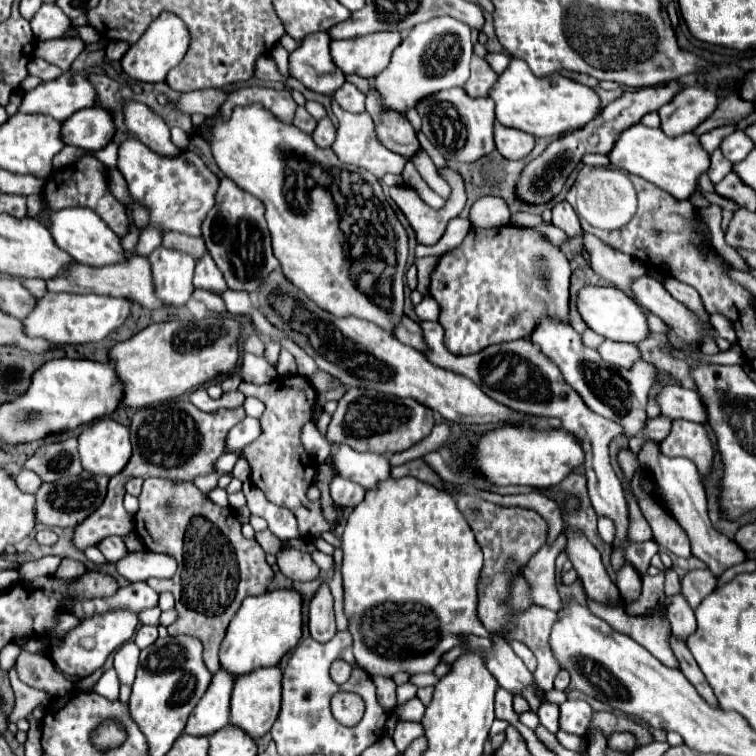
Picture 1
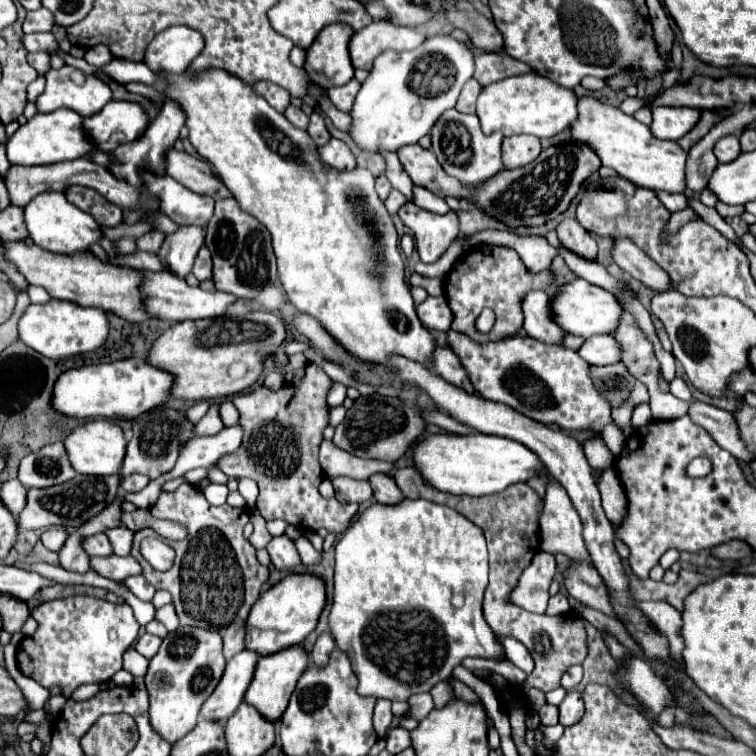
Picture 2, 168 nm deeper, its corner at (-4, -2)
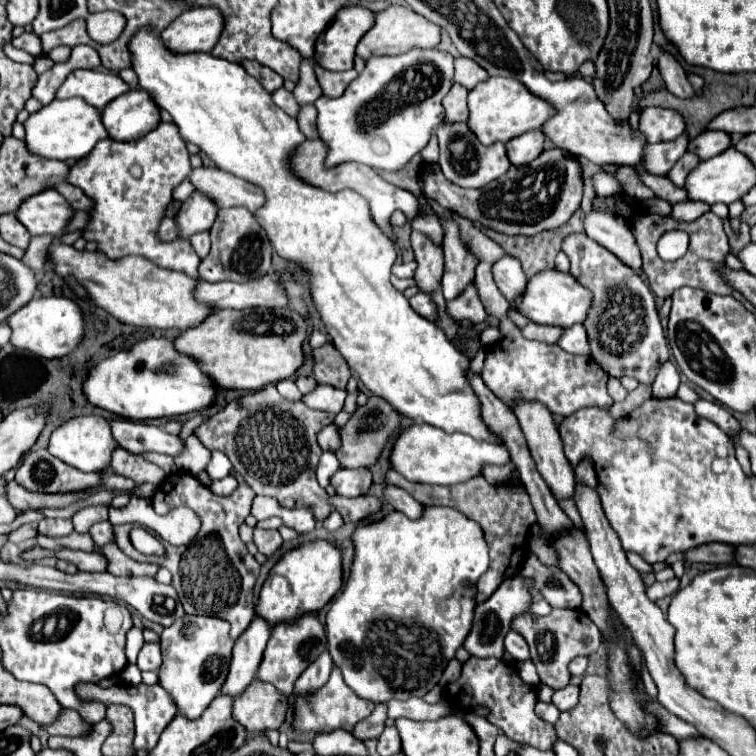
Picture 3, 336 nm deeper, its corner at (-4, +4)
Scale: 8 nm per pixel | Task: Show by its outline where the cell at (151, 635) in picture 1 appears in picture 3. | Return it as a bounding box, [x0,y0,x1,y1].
[137,642,161,670]

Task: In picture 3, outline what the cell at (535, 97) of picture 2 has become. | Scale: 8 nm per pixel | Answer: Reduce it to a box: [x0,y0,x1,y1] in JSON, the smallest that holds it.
[469,78,555,144]

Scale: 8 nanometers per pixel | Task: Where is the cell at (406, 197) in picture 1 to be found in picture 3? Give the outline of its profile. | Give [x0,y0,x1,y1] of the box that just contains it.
[411,230,443,294]

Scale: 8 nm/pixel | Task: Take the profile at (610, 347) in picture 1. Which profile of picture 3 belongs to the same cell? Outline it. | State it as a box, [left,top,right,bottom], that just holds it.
[559,324,591,356]

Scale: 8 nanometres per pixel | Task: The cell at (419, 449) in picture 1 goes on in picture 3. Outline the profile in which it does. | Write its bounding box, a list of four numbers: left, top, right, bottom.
[317,424,341,452]

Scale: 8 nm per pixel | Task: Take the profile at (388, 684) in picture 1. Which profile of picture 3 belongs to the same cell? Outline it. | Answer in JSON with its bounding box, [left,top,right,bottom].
[353,704,387,740]

